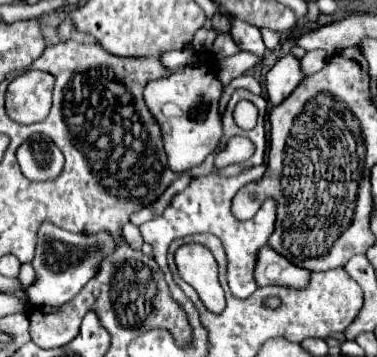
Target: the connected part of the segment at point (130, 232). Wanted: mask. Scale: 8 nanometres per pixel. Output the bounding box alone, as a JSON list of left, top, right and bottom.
[122,223,142,249]

